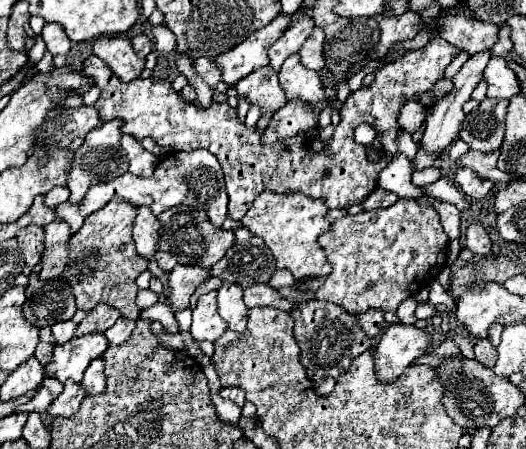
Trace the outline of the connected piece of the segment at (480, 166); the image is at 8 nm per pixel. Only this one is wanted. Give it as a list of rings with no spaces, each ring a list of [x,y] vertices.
[[[469,150],[467,154],[463,154],[459,158],[459,164],[475,170],[479,176],[483,176],[487,180],[493,180],[495,184],[507,184],[509,176],[505,172],[497,170],[497,166],[495,166],[497,158],[499,158],[499,150],[495,150],[495,152],[475,152],[475,150]]]

